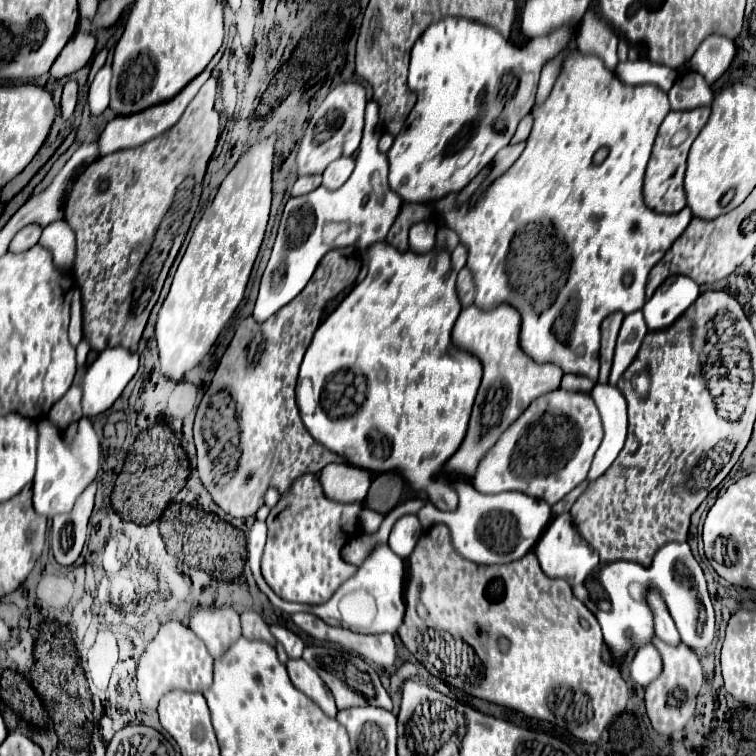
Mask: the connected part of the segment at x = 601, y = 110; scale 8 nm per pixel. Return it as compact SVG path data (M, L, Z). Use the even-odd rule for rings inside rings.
M573 49L565 55L547 101L531 109L531 115L539 117L539 121L533 123L525 151L513 167L483 193L475 207L463 205L455 209L455 197L433 205L445 225L459 233L461 243L469 249L467 267L475 279L475 305L481 309L493 309L501 303L513 305L523 319L521 349L537 363L555 363L565 373L585 375L597 381L599 329L603 319L615 311L629 315L645 305L649 271L693 219L689 207L675 215L661 215L643 203L645 167L657 129L669 111L667 93L659 87L623 85L599 57ZM601 147L607 147L609 155L605 163L593 165L593 153ZM625 273L633 273L631 287L623 285Z

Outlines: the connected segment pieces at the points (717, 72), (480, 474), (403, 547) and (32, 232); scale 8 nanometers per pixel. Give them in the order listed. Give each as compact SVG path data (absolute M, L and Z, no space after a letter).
M709 35L695 55L691 57L691 69L701 73L709 85L713 85L731 65L735 57L735 43L723 35Z
M555 389L535 399L529 409L511 423L511 427L479 461L471 485L479 493L521 491L555 505L587 479L601 439L603 427L591 395Z
M405 515L401 517L389 535L389 547L395 551L399 557L407 559L411 555L411 549L415 547L415 537L421 533L421 523L415 515Z
M29 225L29 227L21 229L13 237L13 241L9 245L9 253L23 253L25 249L31 249L39 241L39 235L41 235L41 229L37 225Z

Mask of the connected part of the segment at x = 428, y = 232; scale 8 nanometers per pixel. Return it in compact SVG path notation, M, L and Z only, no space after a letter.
M431 221L419 222L409 229L409 247L411 250L426 253L436 244L438 227Z

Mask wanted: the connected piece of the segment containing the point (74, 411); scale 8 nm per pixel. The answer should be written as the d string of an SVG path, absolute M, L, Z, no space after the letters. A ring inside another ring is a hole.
M73 383L69 391L51 407L47 419L59 429L67 429L71 423L81 419L81 387Z

